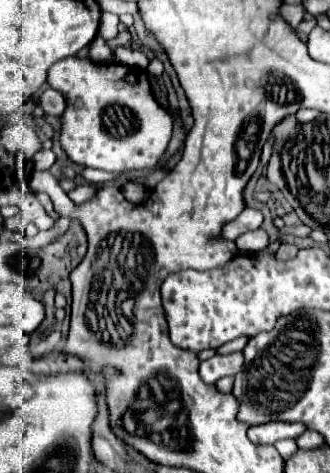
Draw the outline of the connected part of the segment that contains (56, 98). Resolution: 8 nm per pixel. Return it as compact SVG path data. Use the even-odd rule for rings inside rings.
M46 88L46 90L40 94L36 106L42 108L44 114L48 114L48 116L60 116L60 114L64 112L66 102L64 102L64 96L62 96L58 90Z

